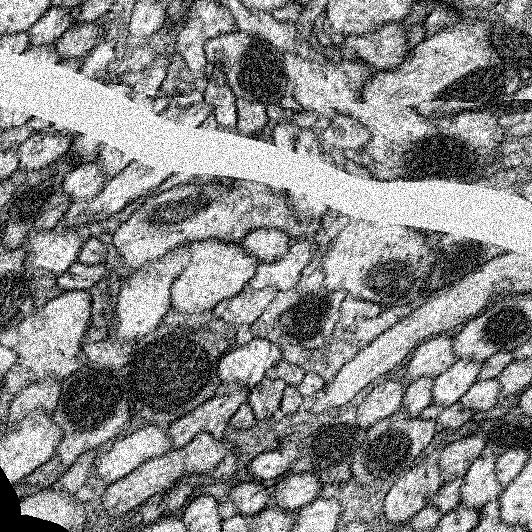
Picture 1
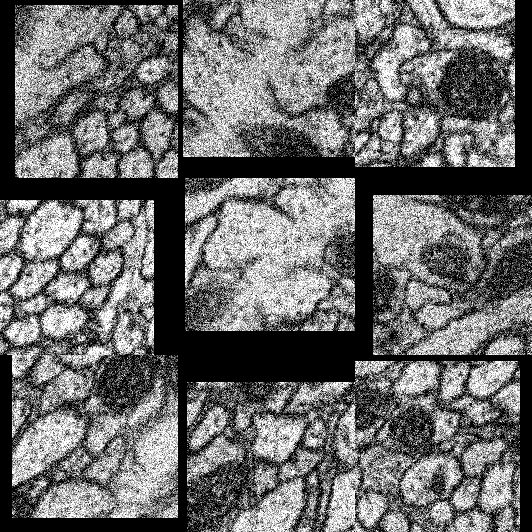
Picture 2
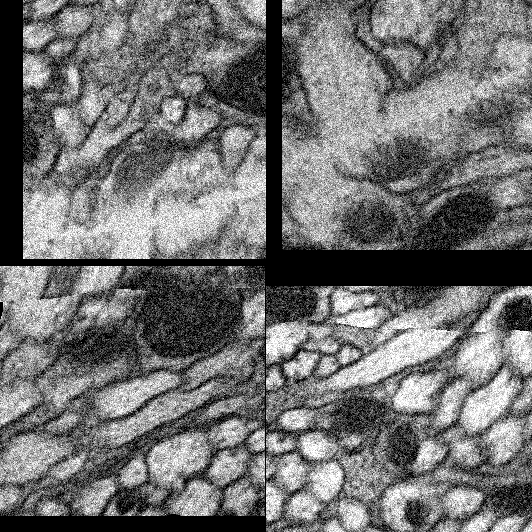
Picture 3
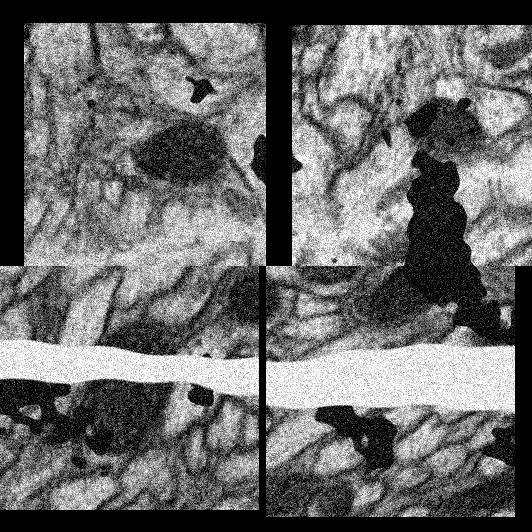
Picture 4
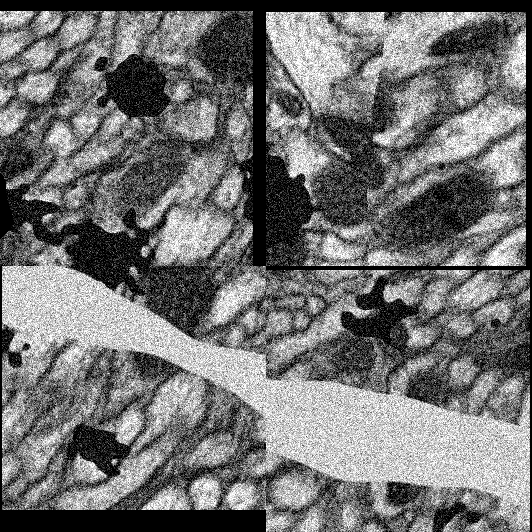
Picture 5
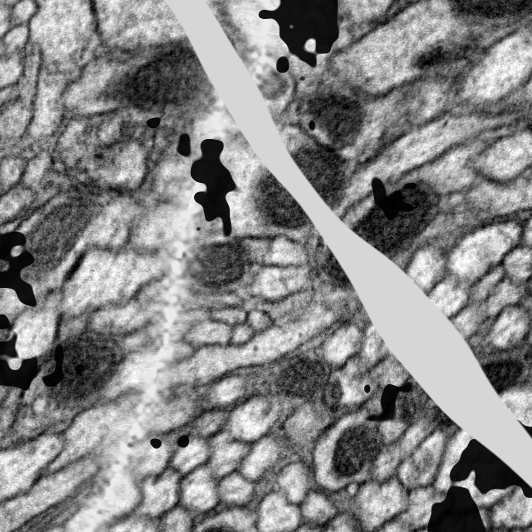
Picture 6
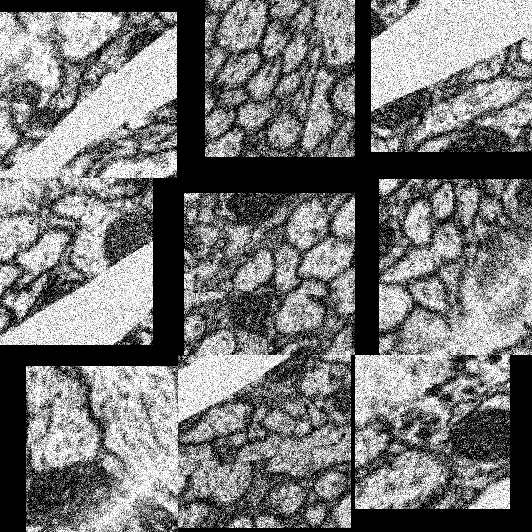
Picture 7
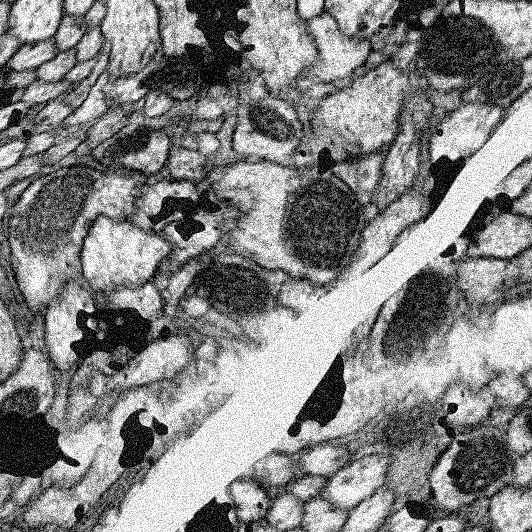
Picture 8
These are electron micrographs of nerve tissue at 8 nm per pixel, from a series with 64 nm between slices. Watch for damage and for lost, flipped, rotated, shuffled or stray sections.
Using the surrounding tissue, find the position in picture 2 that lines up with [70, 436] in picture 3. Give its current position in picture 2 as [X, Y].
[102, 489]

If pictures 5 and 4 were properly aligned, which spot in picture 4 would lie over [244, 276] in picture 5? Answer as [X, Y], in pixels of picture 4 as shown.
[201, 347]

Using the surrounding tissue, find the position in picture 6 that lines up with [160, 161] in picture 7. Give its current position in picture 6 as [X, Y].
[28, 451]

